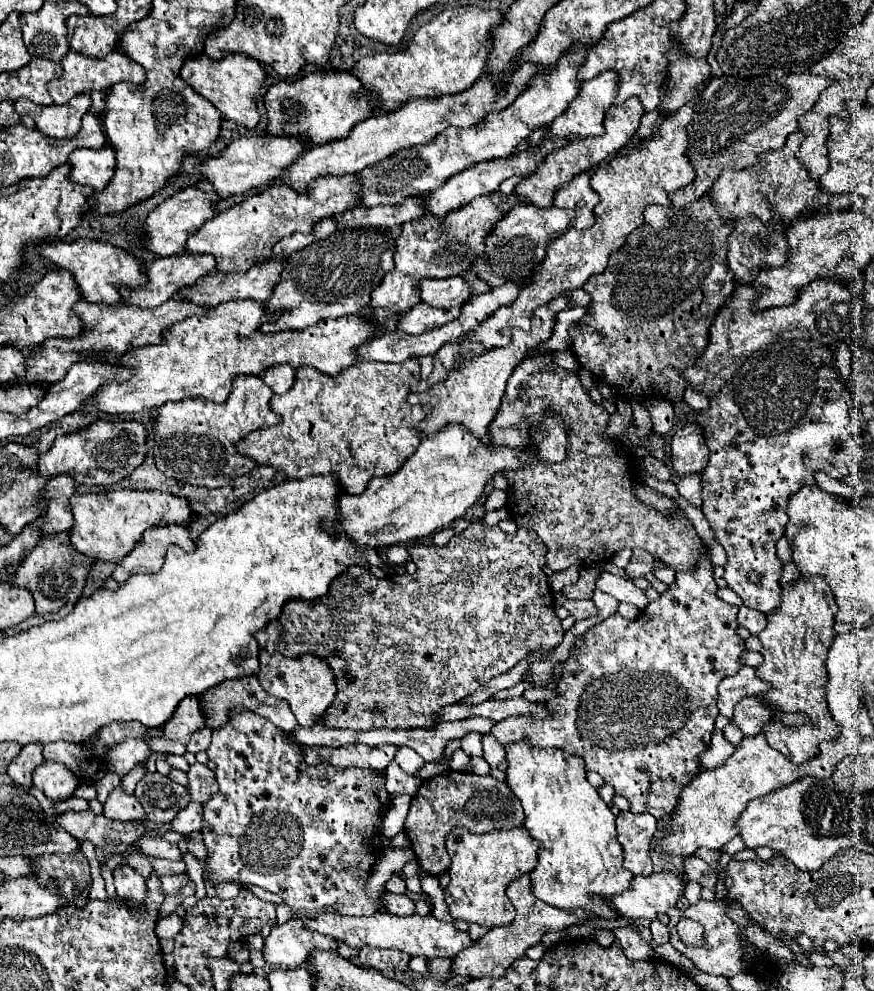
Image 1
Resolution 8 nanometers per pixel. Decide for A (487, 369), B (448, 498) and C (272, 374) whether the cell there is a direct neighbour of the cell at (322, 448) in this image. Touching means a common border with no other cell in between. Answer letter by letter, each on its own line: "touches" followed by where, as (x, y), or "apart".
A: touches (419, 423)
B: touches (386, 474)
C: touches (290, 388)

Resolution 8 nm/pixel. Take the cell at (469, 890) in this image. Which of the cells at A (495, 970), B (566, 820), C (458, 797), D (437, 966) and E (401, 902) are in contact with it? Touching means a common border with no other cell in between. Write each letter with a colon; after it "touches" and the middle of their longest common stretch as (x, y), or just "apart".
A: touches (510, 901)
B: touches (538, 845)
C: touches (471, 832)
D: apart
E: apart

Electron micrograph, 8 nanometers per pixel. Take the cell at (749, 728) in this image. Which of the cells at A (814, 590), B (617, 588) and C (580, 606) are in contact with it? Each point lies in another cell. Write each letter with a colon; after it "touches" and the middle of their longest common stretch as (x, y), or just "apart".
A: touches (768, 707)
B: apart
C: apart

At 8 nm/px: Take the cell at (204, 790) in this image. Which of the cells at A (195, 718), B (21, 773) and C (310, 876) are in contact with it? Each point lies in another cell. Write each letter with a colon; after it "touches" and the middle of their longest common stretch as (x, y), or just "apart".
A: apart
B: apart
C: touches (218, 787)

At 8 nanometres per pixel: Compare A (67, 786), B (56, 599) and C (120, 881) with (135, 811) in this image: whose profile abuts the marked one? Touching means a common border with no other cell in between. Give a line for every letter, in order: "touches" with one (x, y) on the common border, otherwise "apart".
A: apart
B: apart
C: apart

